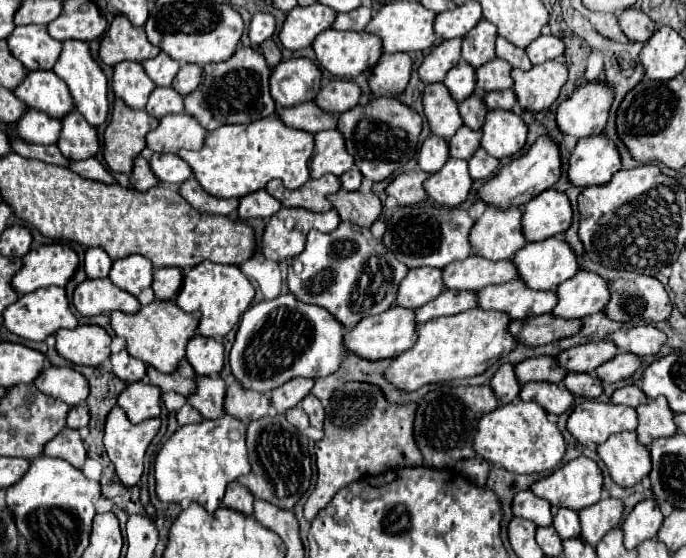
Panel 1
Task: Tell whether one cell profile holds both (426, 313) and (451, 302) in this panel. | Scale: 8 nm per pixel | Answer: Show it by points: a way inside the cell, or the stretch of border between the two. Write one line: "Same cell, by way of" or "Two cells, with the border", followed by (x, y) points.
Same cell, by way of (433, 313)

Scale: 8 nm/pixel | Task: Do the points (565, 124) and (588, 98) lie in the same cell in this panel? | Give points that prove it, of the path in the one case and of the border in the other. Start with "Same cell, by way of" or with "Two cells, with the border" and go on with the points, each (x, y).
Same cell, by way of (577, 113)

